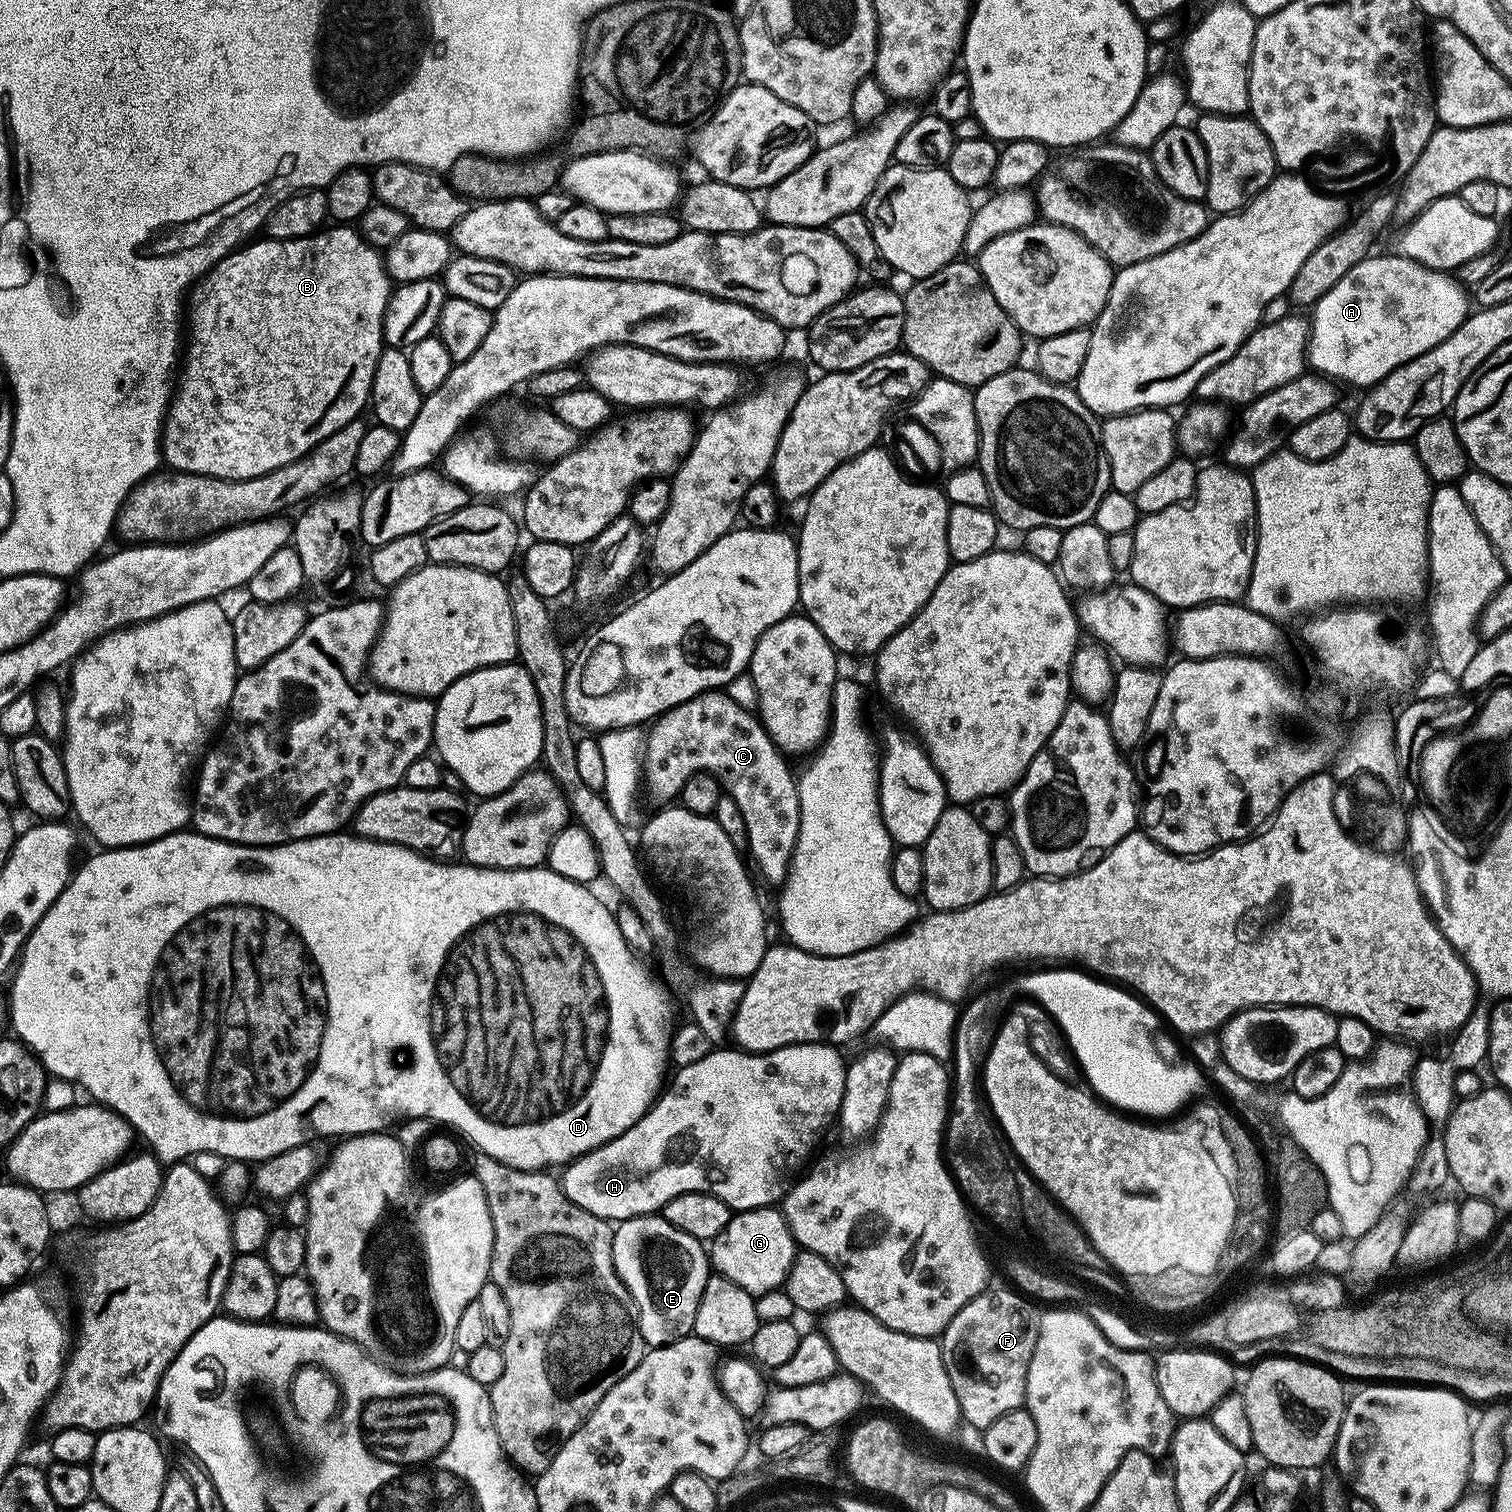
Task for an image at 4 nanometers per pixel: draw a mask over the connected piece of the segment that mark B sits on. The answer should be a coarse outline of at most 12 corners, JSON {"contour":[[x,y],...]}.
{"contour":[[352,226],[191,289],[169,469],[249,480],[365,411],[390,277]]}

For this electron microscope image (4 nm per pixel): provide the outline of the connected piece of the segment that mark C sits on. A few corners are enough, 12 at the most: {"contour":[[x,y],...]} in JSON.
{"contour":[[724,690],[655,717],[642,784],[675,801],[708,772],[747,851],[783,885],[800,790],[749,709]]}

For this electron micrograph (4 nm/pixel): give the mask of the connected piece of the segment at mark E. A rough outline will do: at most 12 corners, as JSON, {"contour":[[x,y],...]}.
{"contour":[[663,1215],[615,1225],[645,1345],[693,1335],[705,1245]]}

